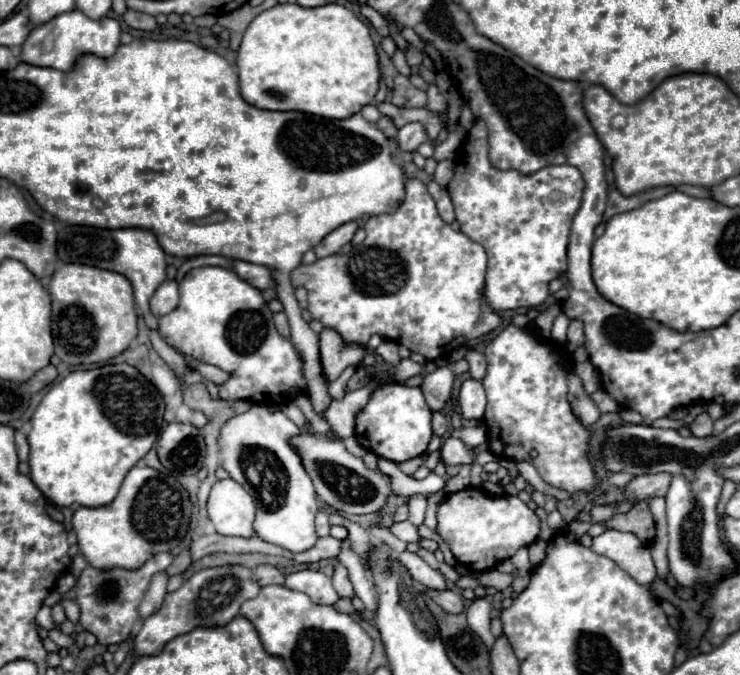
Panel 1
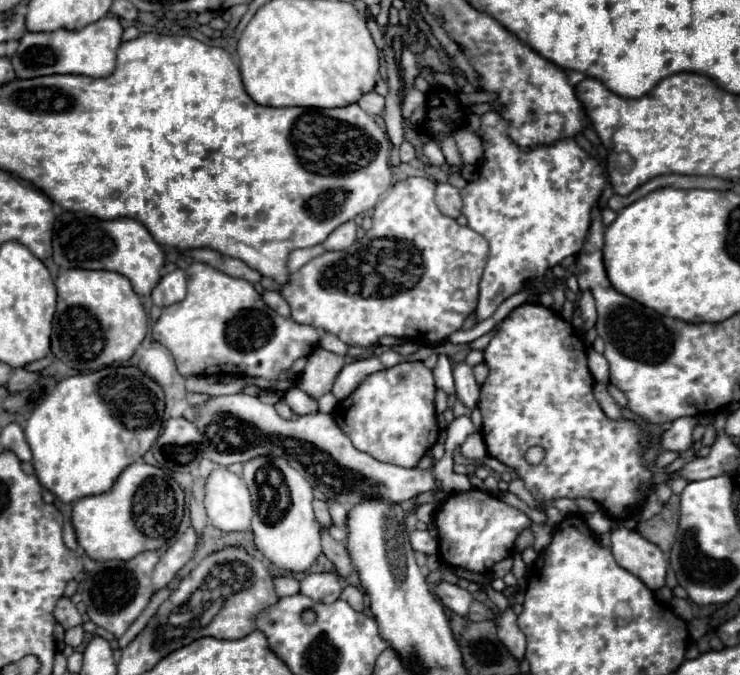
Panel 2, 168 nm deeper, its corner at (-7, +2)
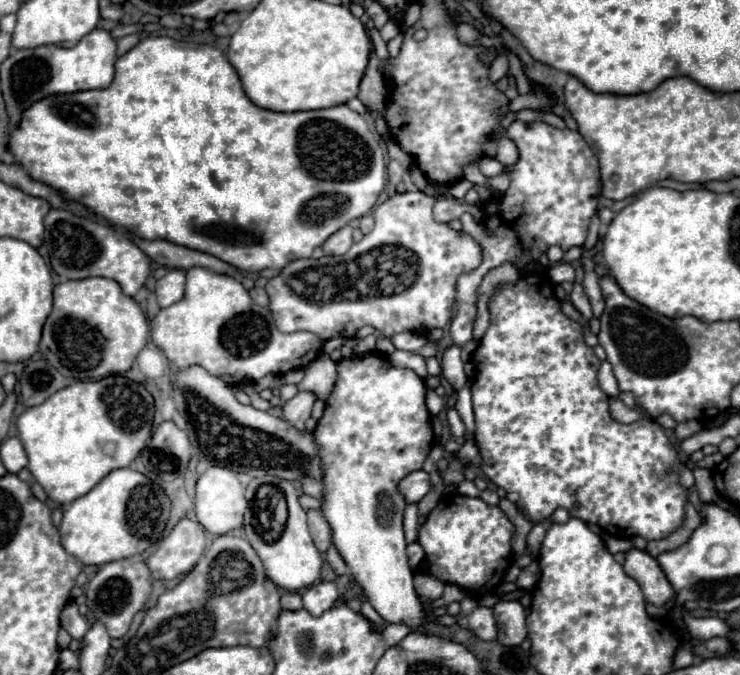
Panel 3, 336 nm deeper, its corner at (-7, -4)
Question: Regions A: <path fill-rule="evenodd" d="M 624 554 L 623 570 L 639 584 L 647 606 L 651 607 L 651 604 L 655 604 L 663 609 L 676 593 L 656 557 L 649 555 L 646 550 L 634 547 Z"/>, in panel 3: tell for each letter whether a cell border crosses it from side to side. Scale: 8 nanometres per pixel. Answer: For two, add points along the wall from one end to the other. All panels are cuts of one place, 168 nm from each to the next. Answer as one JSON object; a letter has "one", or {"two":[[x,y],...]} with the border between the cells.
{"A":"one"}

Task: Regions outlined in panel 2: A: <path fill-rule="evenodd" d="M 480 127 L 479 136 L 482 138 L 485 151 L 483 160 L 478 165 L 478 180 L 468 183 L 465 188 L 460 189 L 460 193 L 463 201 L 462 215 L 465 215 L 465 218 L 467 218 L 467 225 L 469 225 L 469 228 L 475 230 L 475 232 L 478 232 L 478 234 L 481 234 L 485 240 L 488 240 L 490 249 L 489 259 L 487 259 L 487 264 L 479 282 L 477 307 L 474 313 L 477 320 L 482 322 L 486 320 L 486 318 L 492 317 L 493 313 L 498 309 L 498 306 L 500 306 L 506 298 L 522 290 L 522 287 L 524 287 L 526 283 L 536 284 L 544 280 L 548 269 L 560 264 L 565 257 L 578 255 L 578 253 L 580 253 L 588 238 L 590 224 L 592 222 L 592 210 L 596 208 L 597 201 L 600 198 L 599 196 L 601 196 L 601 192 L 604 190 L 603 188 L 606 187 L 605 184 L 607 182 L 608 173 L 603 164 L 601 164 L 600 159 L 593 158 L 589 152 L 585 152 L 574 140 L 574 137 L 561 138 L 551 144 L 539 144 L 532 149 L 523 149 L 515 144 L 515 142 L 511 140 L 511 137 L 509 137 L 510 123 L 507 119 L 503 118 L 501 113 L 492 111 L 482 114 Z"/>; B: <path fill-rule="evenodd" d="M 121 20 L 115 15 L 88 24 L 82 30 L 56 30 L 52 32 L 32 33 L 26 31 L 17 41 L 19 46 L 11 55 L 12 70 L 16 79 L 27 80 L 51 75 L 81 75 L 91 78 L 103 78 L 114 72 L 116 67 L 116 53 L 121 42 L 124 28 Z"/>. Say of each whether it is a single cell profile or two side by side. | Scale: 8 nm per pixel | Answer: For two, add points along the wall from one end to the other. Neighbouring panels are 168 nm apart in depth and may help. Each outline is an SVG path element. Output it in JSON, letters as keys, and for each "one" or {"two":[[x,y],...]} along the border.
{"A":"one","B":"one"}

